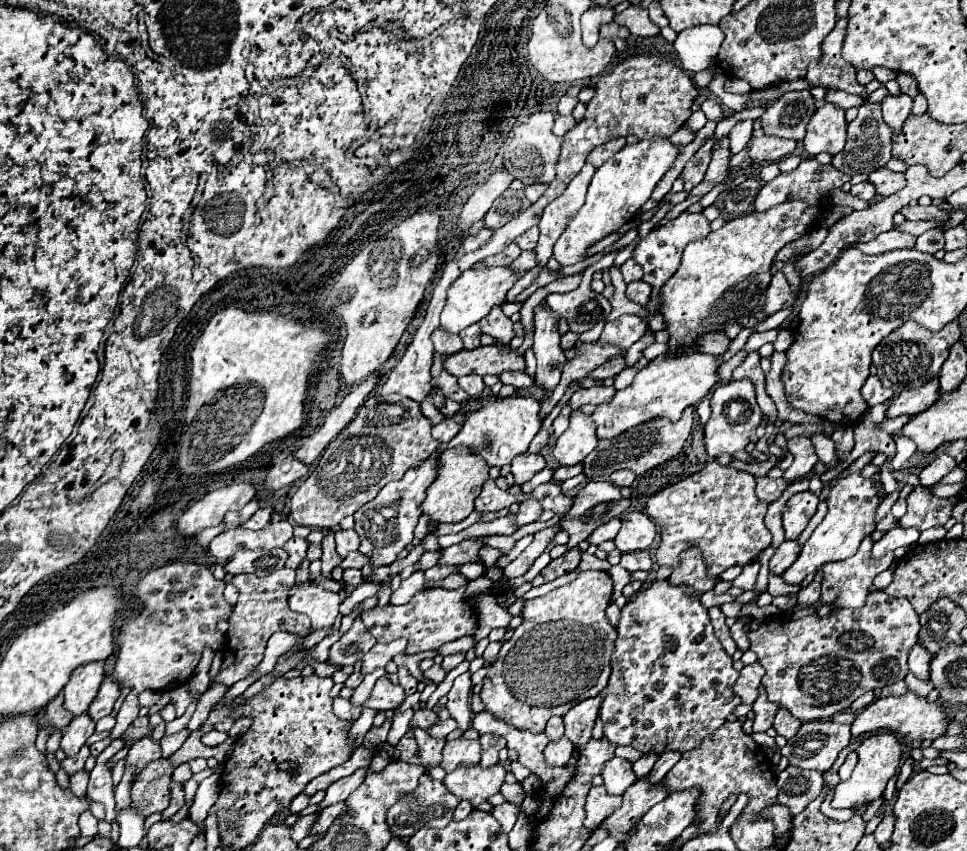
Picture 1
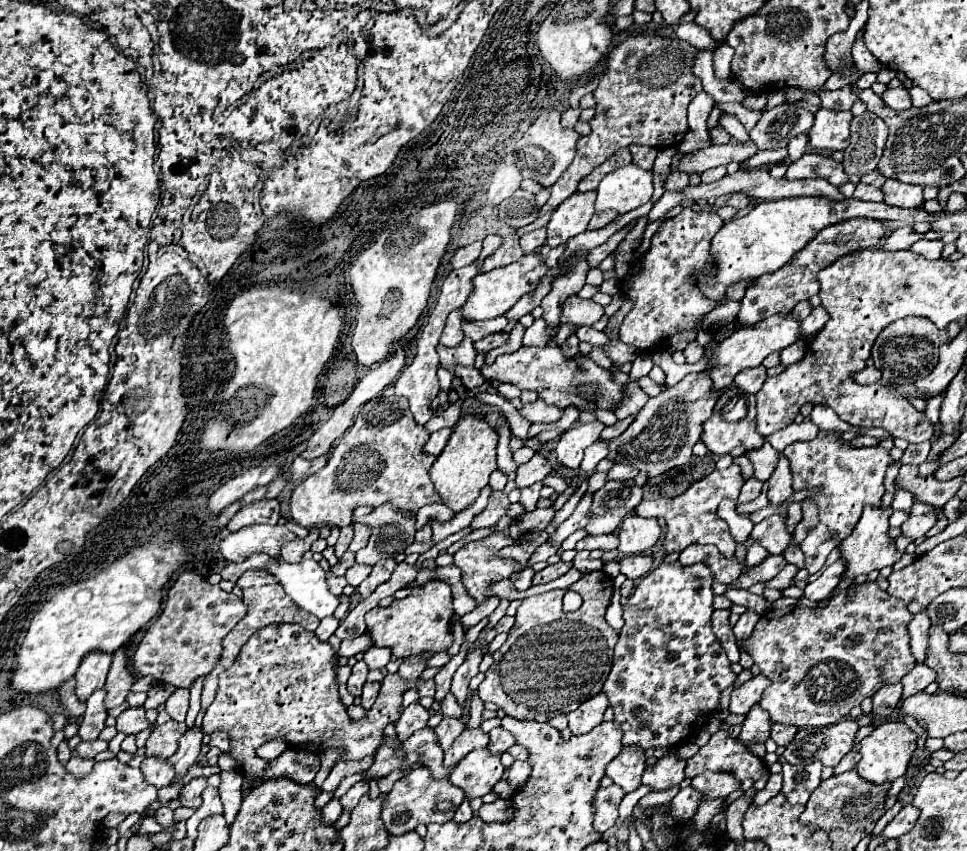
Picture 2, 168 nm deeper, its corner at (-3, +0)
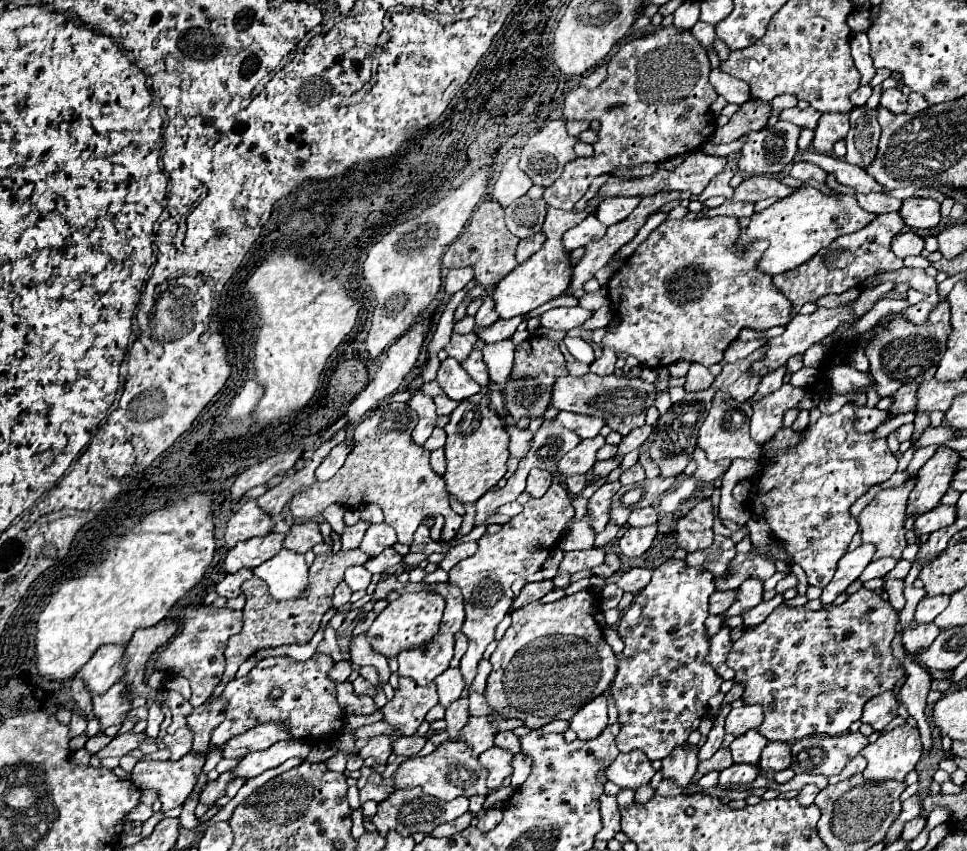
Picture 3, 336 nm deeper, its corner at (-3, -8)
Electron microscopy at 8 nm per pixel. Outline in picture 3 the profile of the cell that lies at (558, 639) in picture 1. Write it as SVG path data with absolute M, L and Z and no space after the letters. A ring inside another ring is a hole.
M582 590L556 602L532 602L530 606L512 612L512 626L506 630L504 638L498 642L498 648L490 656L492 672L484 690L484 698L496 714L522 720L526 728L538 730L558 718L570 720L586 702L598 698L610 688L616 676L618 660L596 622L594 612L600 610L598 602L600 598L596 596L596 592Z

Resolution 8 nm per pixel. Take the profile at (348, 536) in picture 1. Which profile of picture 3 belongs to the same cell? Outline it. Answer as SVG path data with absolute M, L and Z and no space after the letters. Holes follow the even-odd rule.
M372 524L366 534L364 534L364 540L360 544L360 550L368 556L378 556L384 548L388 546L394 546L396 544L396 532L392 526L388 524Z

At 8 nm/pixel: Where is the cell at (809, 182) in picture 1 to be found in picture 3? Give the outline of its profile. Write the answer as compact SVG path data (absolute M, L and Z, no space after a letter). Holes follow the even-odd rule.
M798 162L798 164L792 164L792 168L790 168L790 176L792 176L792 178L798 178L798 180L802 180L802 182L808 182L808 180L826 182L828 172L822 170L820 166L816 166L816 164Z

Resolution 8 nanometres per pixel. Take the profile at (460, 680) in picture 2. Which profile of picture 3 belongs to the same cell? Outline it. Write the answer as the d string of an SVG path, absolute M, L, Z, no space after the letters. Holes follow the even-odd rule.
M552 484L542 498L530 498L524 504L524 510L518 516L514 516L508 524L504 524L504 528L498 534L492 534L492 536L484 534L478 540L480 544L478 552L470 558L460 560L450 570L448 582L458 586L464 596L466 620L464 620L462 632L470 640L470 646L460 660L460 672L466 682L462 690L462 698L466 698L470 692L470 686L478 672L478 662L482 660L486 646L494 640L496 626L508 614L514 602L514 594L510 590L512 582L516 578L530 576L542 568L544 560L554 550L558 536L564 532L566 522L572 520L574 508L570 504L570 498L572 496L566 492L566 488L562 488L560 484Z

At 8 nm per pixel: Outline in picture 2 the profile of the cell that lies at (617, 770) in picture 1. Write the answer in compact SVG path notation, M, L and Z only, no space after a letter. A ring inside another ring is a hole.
M624 746L622 752L606 766L606 776L614 780L624 792L632 792L642 786L642 774L646 770L646 754L640 746Z

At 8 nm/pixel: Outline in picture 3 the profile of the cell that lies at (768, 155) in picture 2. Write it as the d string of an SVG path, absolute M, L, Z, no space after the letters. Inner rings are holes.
M806 150L806 152L798 152L794 162L812 162L812 164L820 166L822 170L834 174L834 178L840 184L852 186L860 194L882 192L884 190L884 186L880 186L874 178L870 178L860 166L852 166L844 158L834 158L830 154L820 154L820 152L814 152L814 150Z

